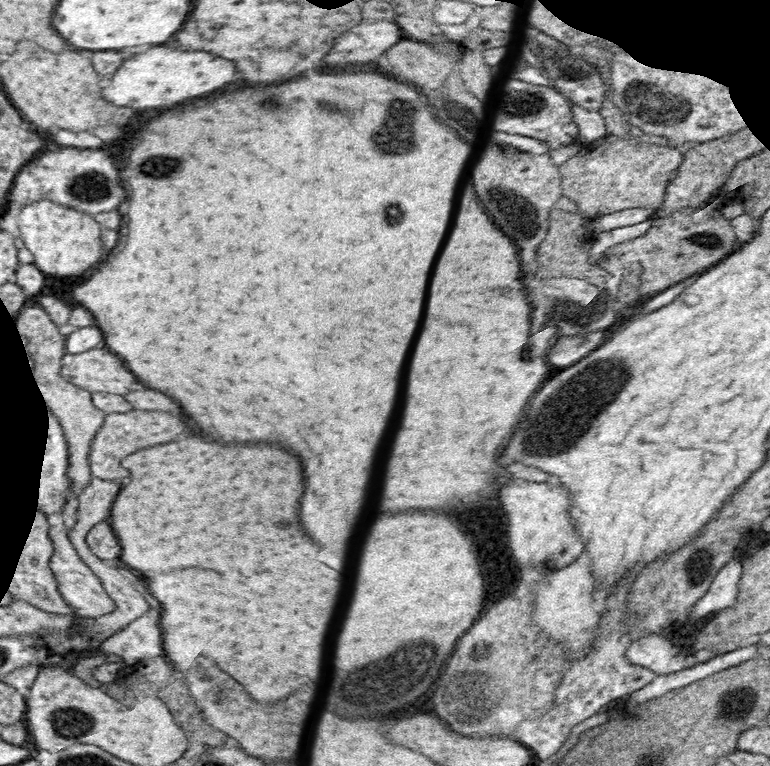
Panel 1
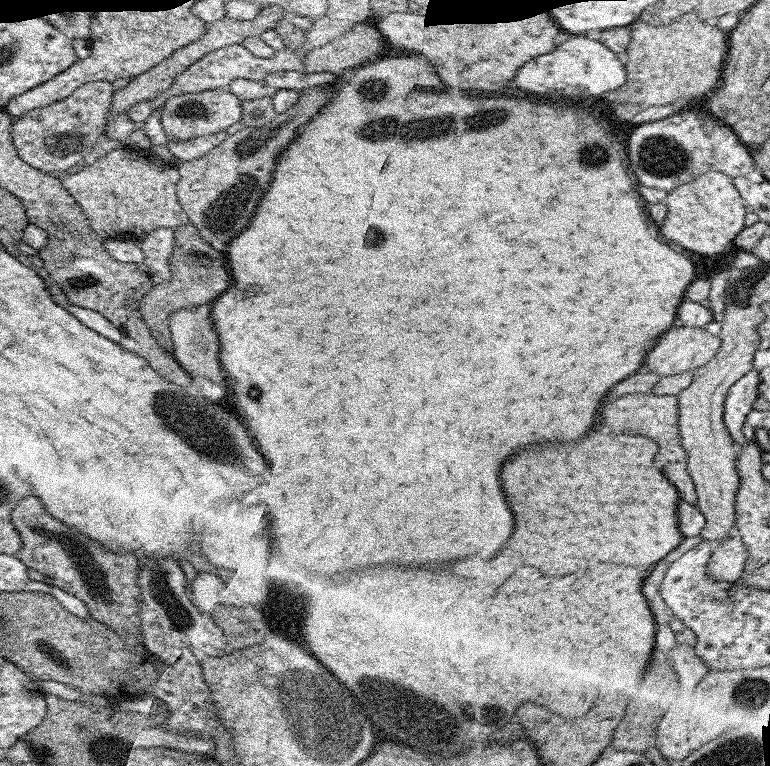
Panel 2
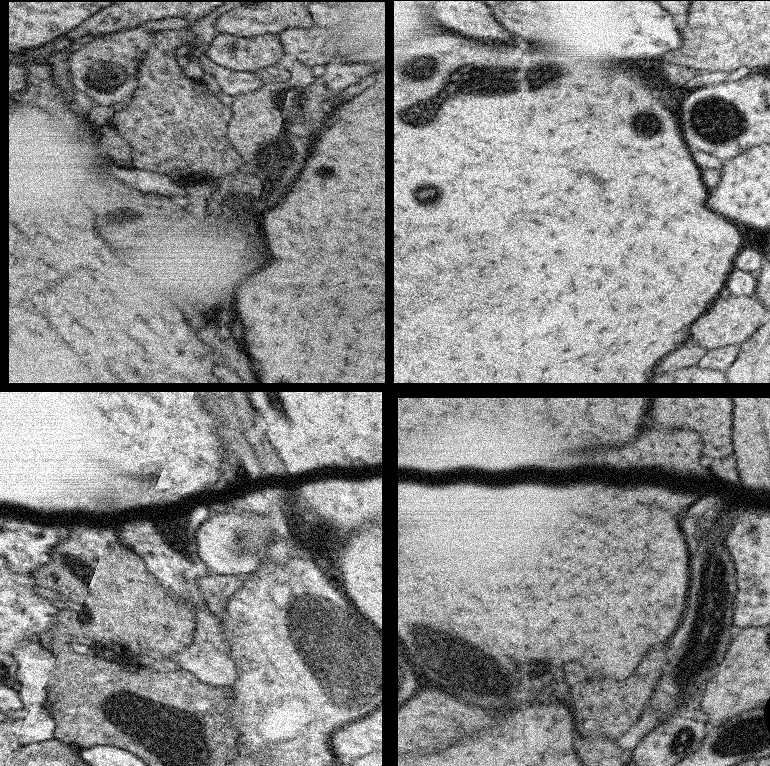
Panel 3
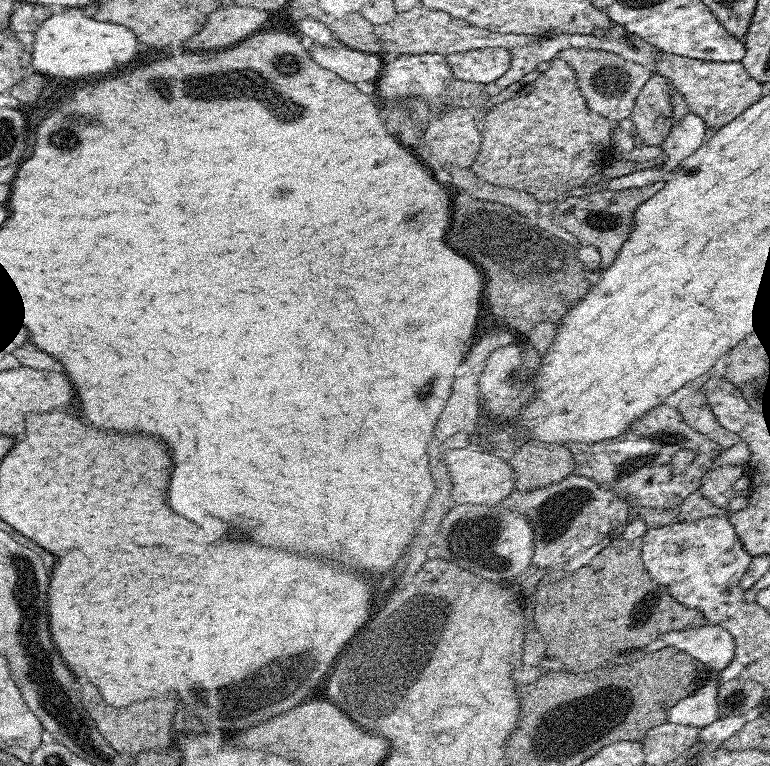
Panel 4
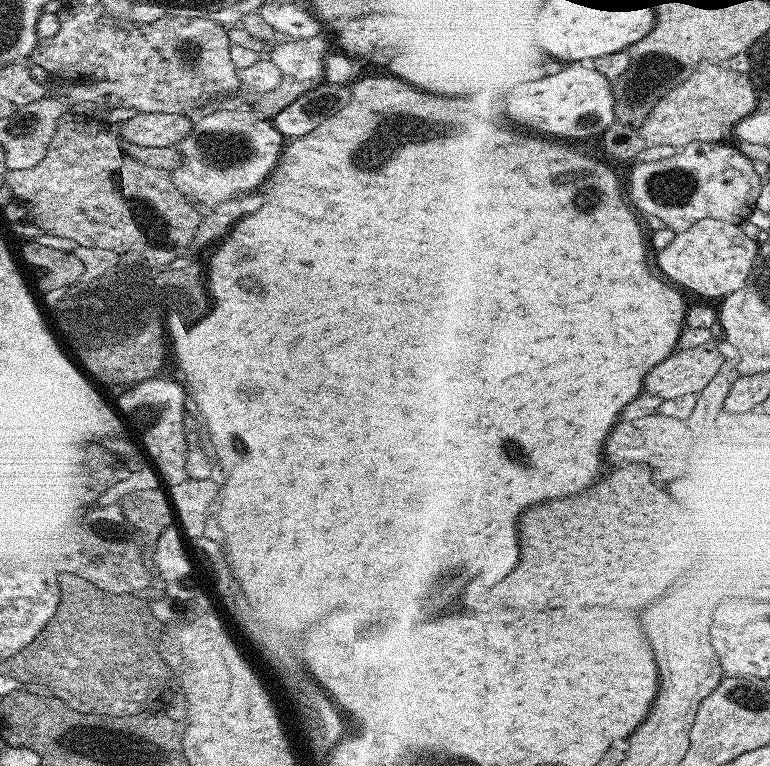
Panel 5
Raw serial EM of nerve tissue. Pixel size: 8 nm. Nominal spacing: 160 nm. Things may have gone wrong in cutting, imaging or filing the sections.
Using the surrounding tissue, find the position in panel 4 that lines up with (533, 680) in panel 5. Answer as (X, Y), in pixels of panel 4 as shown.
(162, 620)

